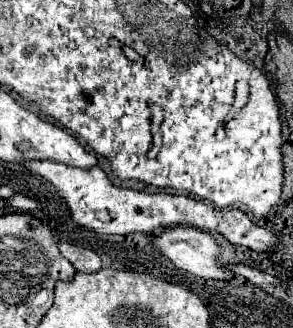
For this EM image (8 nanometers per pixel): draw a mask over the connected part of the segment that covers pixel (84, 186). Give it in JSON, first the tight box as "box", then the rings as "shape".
{"box":[23,160,277,252],"shape":[[[33,160],[23,162],[23,166],[49,180],[59,196],[67,202],[71,218],[77,226],[93,230],[97,234],[133,234],[133,232],[157,232],[161,228],[169,226],[193,226],[209,232],[217,232],[225,236],[231,244],[247,246],[257,252],[267,252],[277,248],[277,236],[271,234],[265,226],[255,224],[245,212],[241,210],[217,210],[211,208],[195,198],[189,196],[177,196],[177,194],[147,194],[147,192],[135,192],[129,188],[117,188],[109,182],[107,174],[99,168],[73,168],[61,162],[51,160]]]}

